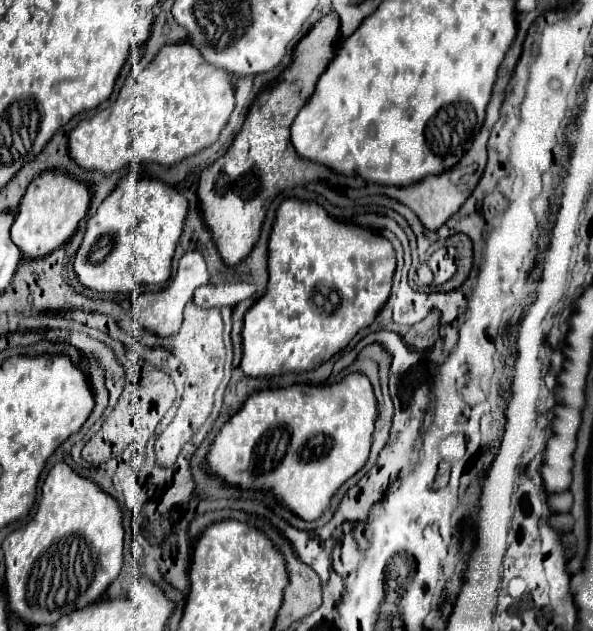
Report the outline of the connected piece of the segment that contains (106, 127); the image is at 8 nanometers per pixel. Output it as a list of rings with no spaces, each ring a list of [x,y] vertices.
[[[189,41],[165,45],[133,83],[123,85],[111,107],[71,131],[69,157],[79,167],[101,173],[141,163],[177,165],[219,139],[233,107],[235,91],[227,71],[207,65]]]

